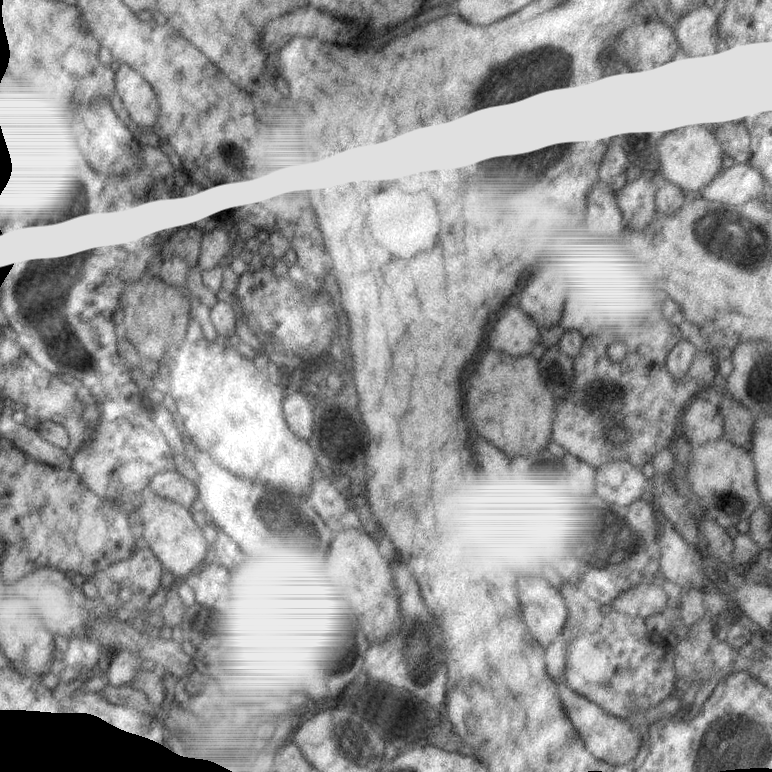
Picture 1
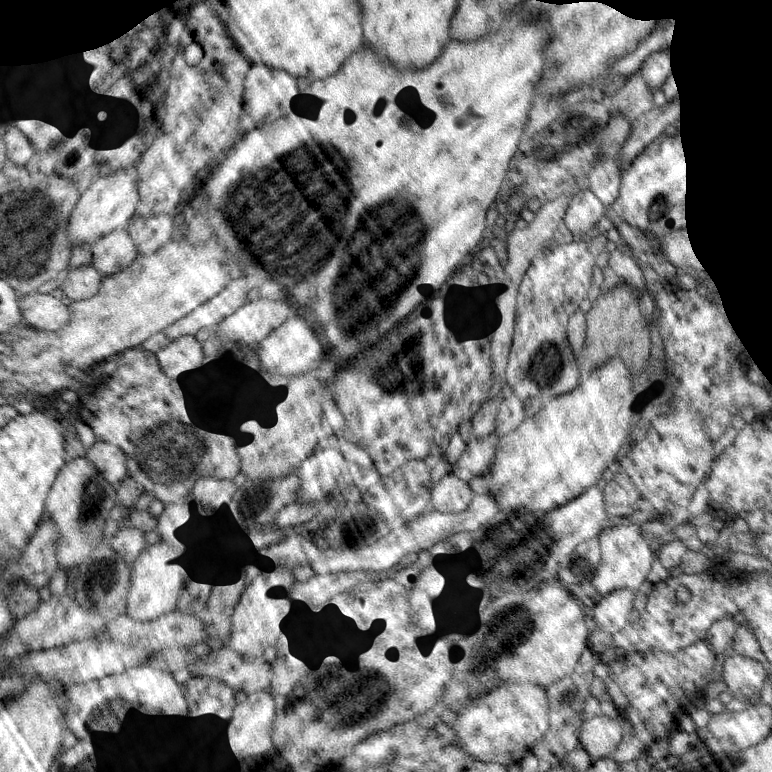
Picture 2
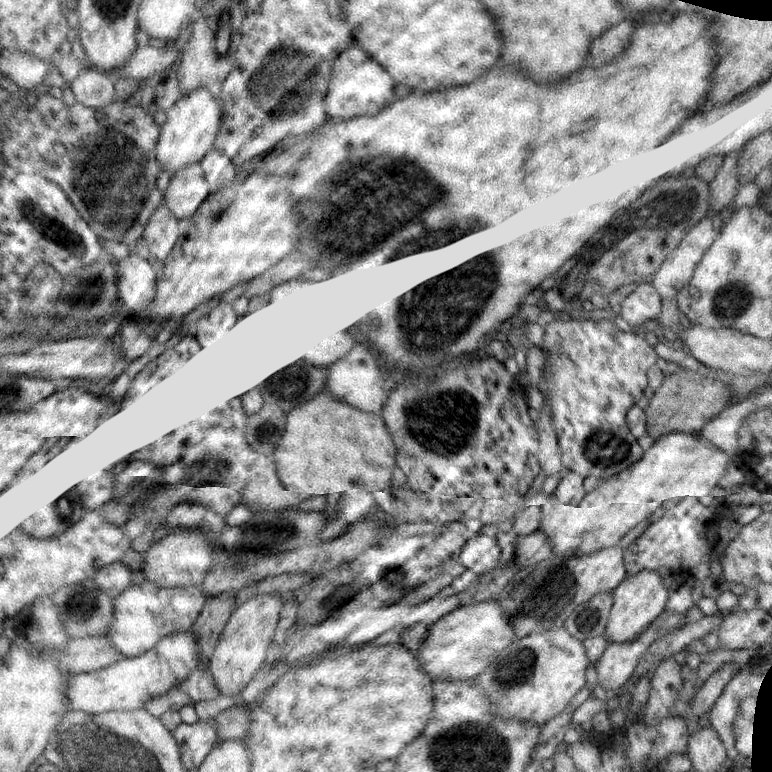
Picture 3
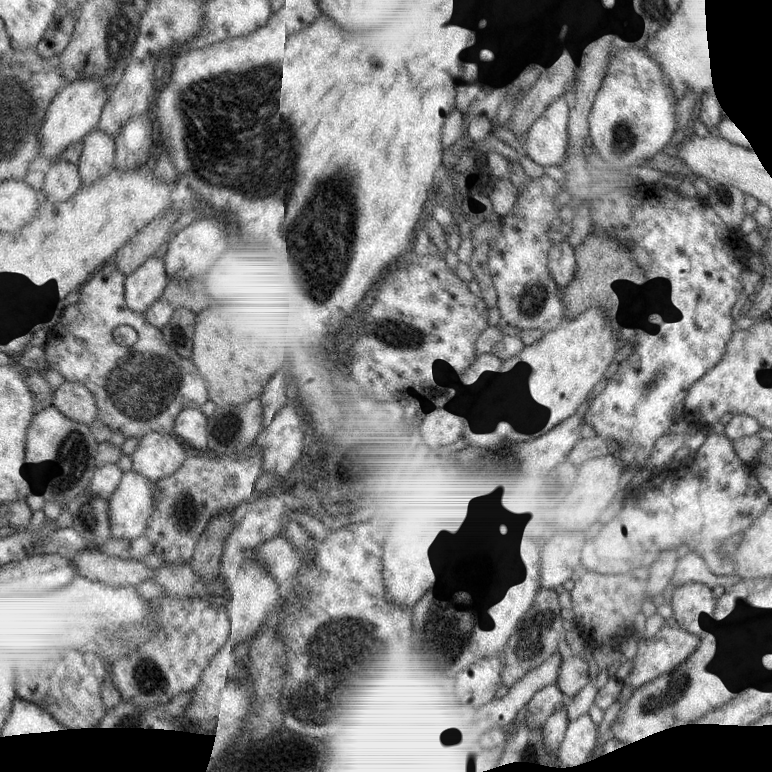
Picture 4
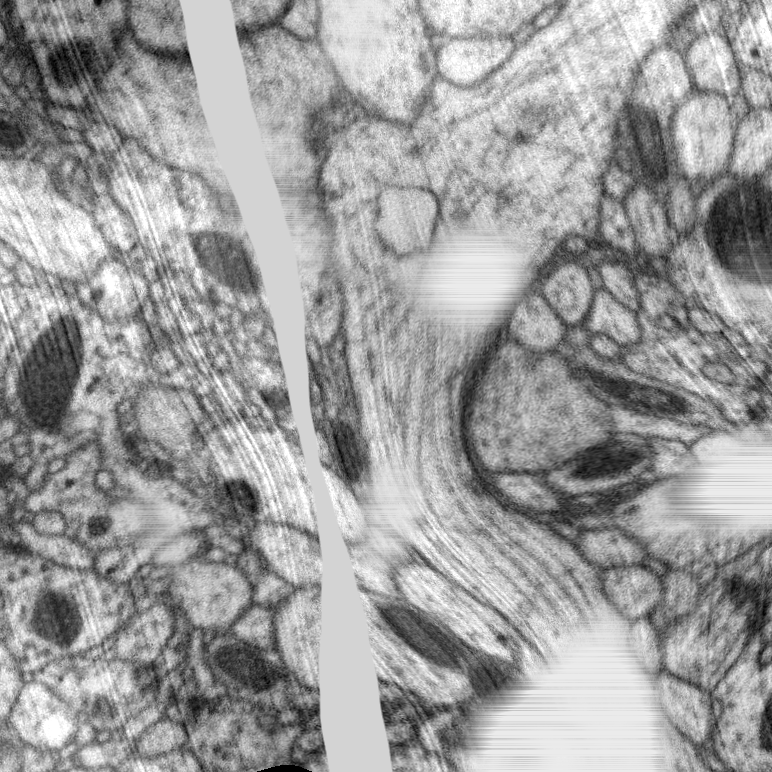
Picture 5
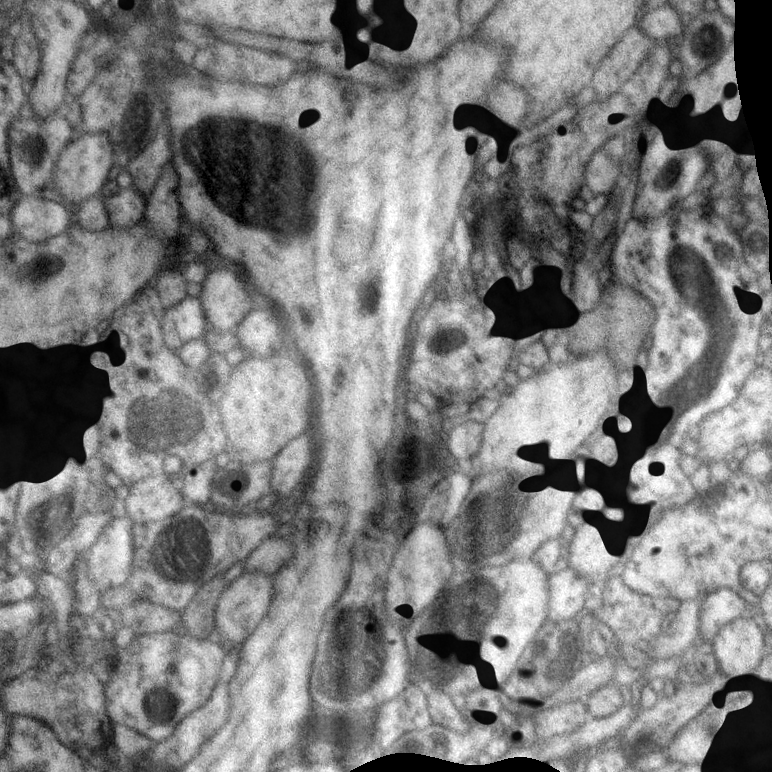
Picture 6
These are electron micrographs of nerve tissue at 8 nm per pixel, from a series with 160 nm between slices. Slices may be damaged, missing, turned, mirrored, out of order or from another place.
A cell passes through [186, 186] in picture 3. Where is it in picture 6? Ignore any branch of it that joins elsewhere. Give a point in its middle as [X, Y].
[127, 208]

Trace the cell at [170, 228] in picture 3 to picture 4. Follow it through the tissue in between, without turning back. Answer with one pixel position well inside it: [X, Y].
[62, 182]

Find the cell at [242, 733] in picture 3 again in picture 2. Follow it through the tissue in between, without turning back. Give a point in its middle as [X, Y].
[254, 676]

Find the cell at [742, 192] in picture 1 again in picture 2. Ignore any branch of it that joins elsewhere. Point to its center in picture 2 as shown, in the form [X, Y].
[42, 312]

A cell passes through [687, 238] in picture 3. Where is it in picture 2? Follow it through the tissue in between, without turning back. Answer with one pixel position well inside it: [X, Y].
[605, 184]

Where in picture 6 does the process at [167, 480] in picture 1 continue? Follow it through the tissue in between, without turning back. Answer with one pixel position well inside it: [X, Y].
[590, 502]

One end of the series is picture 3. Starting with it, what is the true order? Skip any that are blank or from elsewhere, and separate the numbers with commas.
3, 2, 4, 6, 1, 5

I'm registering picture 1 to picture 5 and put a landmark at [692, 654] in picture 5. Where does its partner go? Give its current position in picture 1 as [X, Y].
[626, 688]

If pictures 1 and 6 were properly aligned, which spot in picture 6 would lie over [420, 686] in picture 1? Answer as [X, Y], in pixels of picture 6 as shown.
[343, 697]

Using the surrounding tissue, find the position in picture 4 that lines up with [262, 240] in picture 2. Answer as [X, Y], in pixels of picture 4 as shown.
[235, 143]

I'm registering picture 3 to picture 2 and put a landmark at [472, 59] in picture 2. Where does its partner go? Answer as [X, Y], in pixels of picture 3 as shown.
[591, 103]

